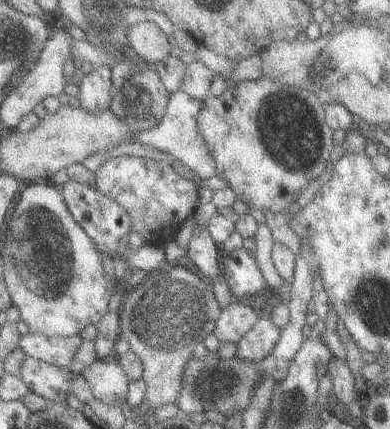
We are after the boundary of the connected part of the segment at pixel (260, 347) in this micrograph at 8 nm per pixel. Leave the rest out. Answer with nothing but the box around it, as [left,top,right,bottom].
[235,317,280,361]

